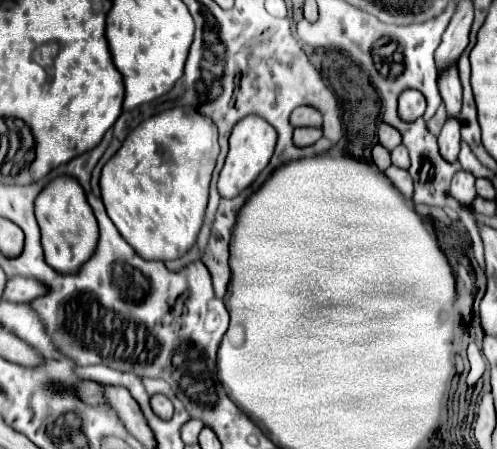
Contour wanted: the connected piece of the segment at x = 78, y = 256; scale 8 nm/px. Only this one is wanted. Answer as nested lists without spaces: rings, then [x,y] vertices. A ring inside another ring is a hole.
[[[68,175],[52,179],[36,197],[34,213],[42,233],[42,247],[48,265],[62,273],[76,273],[76,269],[80,269],[96,249],[96,217],[80,183]]]

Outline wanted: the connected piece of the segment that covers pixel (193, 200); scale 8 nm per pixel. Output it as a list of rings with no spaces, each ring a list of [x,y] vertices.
[[[176,107],[142,121],[134,131],[130,131],[116,155],[104,165],[100,189],[108,217],[140,257],[148,261],[178,259],[196,243],[208,203],[208,185],[216,167],[218,151],[216,125],[212,125],[212,121],[202,113],[196,113],[196,109]]]

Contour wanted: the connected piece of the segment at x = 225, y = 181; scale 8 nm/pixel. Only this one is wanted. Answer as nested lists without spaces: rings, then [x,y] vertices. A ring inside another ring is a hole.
[[[246,115],[244,119],[240,119],[234,125],[228,143],[230,143],[228,155],[226,155],[226,163],[220,171],[218,191],[220,191],[222,197],[236,197],[250,183],[254,183],[254,179],[260,175],[260,171],[268,165],[268,161],[274,153],[274,145],[276,145],[276,131],[260,115]]]

